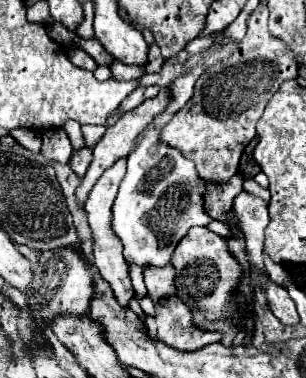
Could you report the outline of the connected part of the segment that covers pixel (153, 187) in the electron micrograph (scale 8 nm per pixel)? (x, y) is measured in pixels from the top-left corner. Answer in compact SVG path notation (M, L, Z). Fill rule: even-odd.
M216 32L214 42L210 46L216 48L216 52L208 54L210 50L204 50L188 58L186 66L190 68L190 72L176 78L168 86L172 94L170 108L162 116L158 116L154 124L138 138L136 150L128 156L128 172L122 178L118 196L112 206L112 230L124 246L126 264L136 264L140 268L168 266L172 264L172 252L176 244L186 236L186 232L192 226L204 226L212 222L212 218L206 216L204 212L204 204L202 204L204 182L200 180L194 162L186 160L180 152L174 152L174 148L166 148L166 144L158 140L158 132L170 120L170 116L174 116L174 112L178 112L178 108L182 108L192 98L194 84L204 72L204 68L230 56L238 48L238 42L226 42L220 46L222 40L224 40L222 32Z

